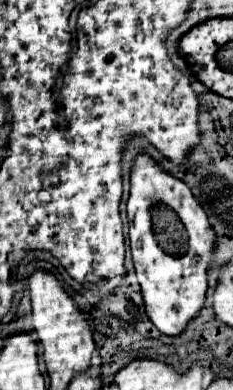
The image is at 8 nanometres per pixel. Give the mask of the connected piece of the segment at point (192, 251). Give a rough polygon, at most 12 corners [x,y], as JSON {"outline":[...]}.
{"outline":[[134,161],[130,249],[146,315],[204,307],[216,233],[188,185]]}

